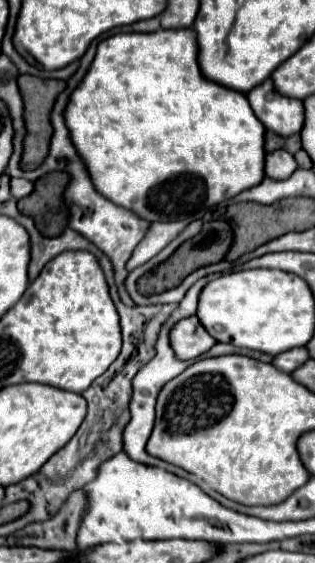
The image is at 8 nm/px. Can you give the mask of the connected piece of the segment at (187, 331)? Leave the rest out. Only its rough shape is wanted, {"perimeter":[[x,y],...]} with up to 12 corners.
{"perimeter":[[195,317],[169,333],[175,355],[197,359],[215,341]]}

